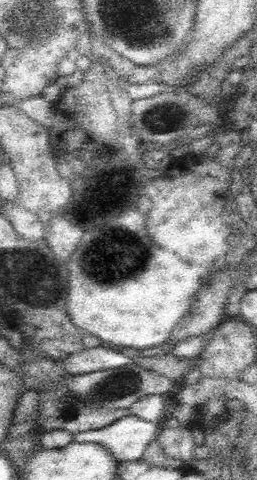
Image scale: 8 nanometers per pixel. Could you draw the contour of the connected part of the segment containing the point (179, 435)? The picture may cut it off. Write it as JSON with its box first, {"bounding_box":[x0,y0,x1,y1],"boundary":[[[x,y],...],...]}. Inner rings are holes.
{"bounding_box":[155,423,197,464],"boundary":[[[183,423],[181,425],[183,427],[168,428],[168,426],[165,426],[164,429],[159,429],[155,439],[165,455],[174,460],[177,458],[178,464],[185,464],[194,458],[193,450],[197,446],[193,441],[191,428]]]}

